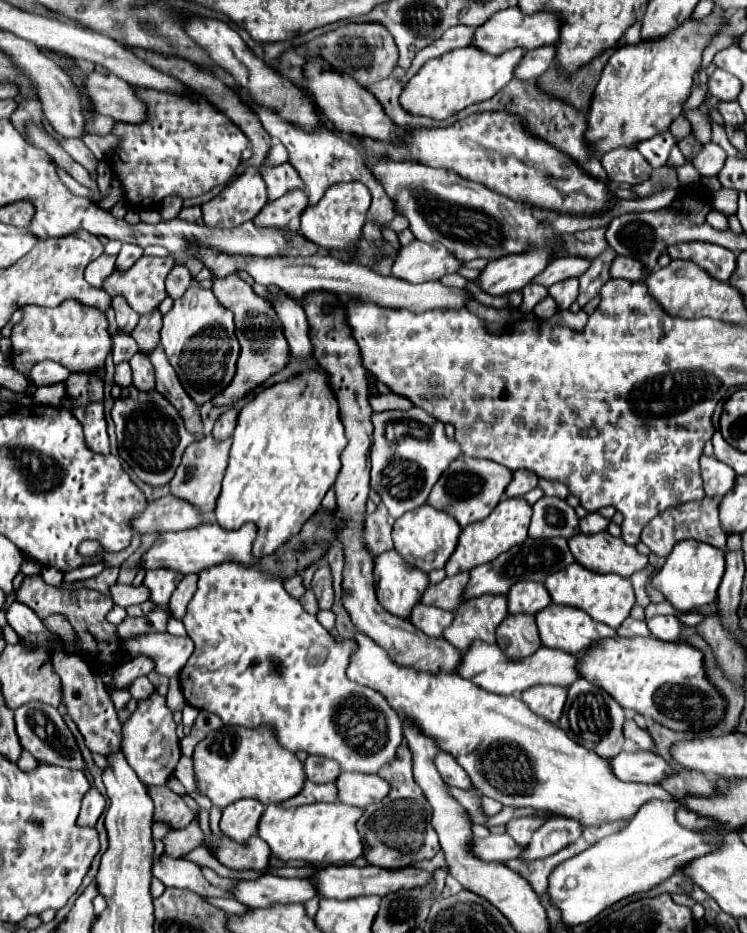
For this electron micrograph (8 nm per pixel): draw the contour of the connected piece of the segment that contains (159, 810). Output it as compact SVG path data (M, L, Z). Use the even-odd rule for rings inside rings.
M167 785L163 787L149 787L147 789L153 803L155 803L155 821L167 823L171 827L187 827L195 815L193 811L185 805L185 801L175 795Z

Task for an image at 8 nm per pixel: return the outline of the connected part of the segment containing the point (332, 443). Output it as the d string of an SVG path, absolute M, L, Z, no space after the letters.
M309 369L287 381L261 389L241 409L233 435L235 439L229 453L229 465L225 471L215 517L217 523L225 529L239 529L241 525L253 521L259 527L253 553L261 557L273 553L291 535L299 533L301 525L321 507L321 499L339 475L339 455L345 449L347 439L339 417L339 405L329 385L329 375L323 369Z

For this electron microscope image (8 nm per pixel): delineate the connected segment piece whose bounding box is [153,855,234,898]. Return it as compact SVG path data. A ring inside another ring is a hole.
M161 855L153 865L153 875L161 879L167 887L187 887L195 893L203 893L209 897L234 898L233 894L209 885L201 873L201 867L187 859L173 859L169 855Z

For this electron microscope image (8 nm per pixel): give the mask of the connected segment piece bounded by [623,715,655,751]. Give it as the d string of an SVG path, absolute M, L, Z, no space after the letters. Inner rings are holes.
M631 715L627 717L623 729L625 729L625 737L629 737L633 743L637 743L639 749L643 749L643 751L651 751L651 749L655 747L655 741L653 741L651 733L647 733L645 729L639 729L639 727L631 721Z

